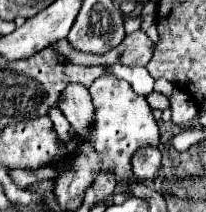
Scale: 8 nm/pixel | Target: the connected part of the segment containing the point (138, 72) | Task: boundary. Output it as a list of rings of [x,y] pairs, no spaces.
[[[109,65],[107,67],[109,73],[113,73],[115,77],[124,79],[127,83],[131,83],[133,91],[137,91],[139,95],[149,95],[153,91],[153,77],[145,71],[145,67],[135,66],[127,67],[124,65]]]

